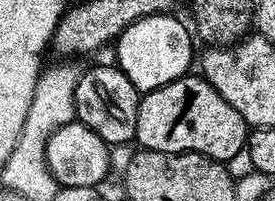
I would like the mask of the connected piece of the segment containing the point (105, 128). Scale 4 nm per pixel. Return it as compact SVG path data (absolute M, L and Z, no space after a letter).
M93 66L77 79L75 88L76 121L82 122L91 132L95 132L104 142L132 143L137 136L137 113L142 95L131 84L129 77L122 72L120 66Z

